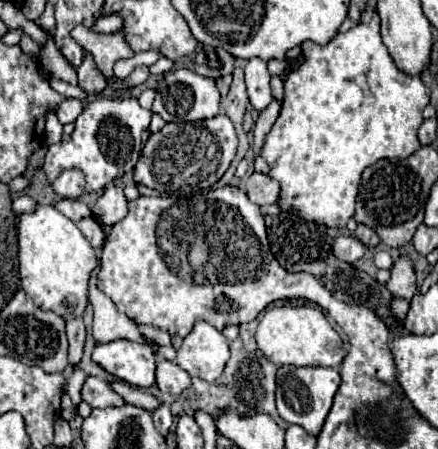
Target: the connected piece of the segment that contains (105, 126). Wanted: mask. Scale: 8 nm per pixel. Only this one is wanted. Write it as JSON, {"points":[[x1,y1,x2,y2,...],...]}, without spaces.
{"points":[[94,97,88,101,84,111,74,121,74,131,70,141,60,141,48,147,44,163,40,171,46,175,50,183,64,171,64,169,80,169,86,179,86,193,94,193,104,189,110,181,122,177,126,171,132,171,142,145,148,137,152,111,142,109,136,97]]}

